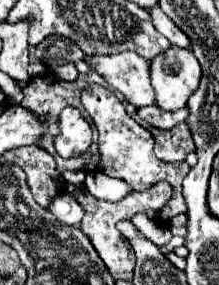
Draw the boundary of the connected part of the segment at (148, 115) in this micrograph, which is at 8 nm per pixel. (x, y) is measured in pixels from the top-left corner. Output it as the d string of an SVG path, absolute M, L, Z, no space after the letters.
M148 105L148 107L138 109L138 115L140 115L144 121L148 121L152 127L166 131L166 129L172 129L174 125L186 121L186 107L184 107L182 111L172 111L172 113L170 113L170 111L162 111L160 107Z

